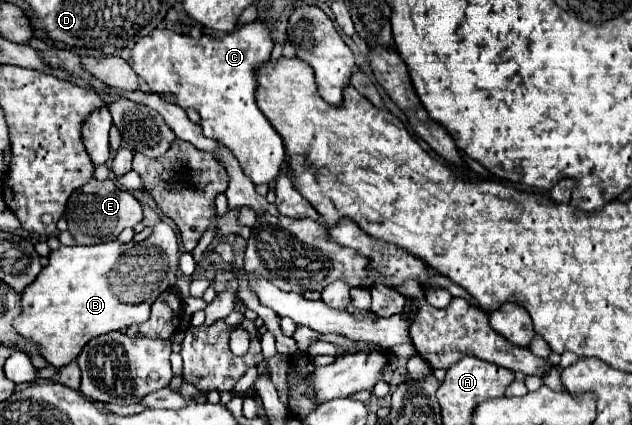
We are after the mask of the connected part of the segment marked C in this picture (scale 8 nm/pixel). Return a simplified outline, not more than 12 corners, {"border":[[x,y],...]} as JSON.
{"border":[[259,23],[193,39],[155,29],[129,65],[201,115],[255,185],[285,145],[257,107]]}

